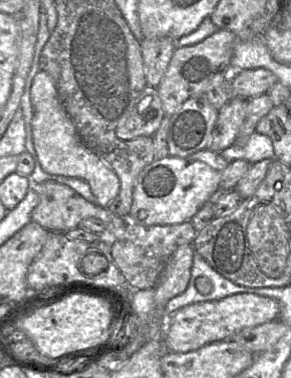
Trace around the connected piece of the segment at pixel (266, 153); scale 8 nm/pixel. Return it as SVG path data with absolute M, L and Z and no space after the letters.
M255 131L243 146L232 144L220 154L228 163L236 159L243 159L252 164L263 159L274 159L274 148L268 136Z

